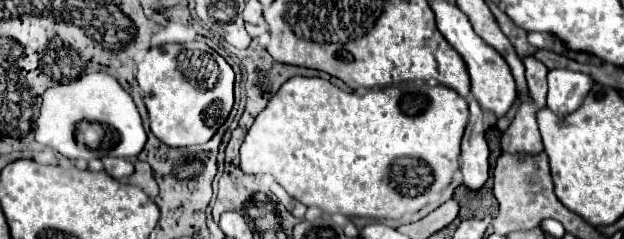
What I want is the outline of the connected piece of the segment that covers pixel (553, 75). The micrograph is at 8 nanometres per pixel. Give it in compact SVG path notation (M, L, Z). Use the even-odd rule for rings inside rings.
M551 69L547 75L549 93L547 93L547 107L565 117L579 109L585 95L591 91L593 79L585 73L569 71L569 69Z

